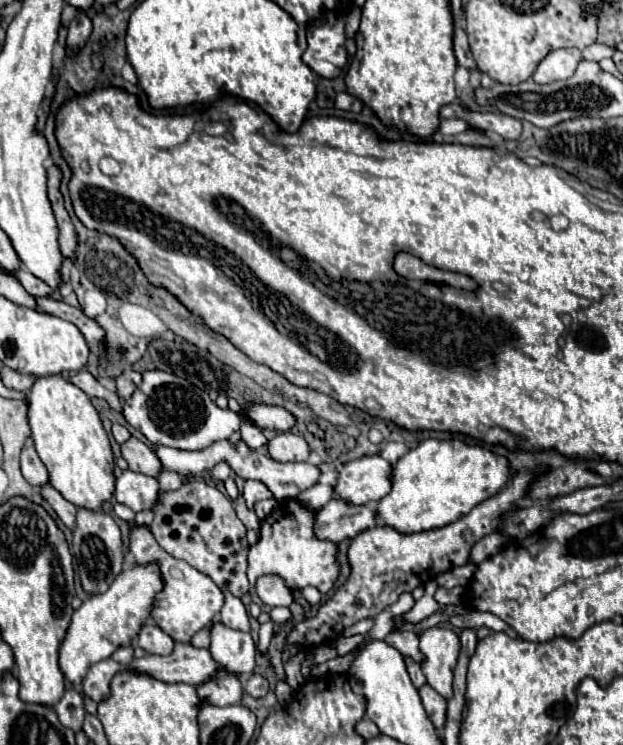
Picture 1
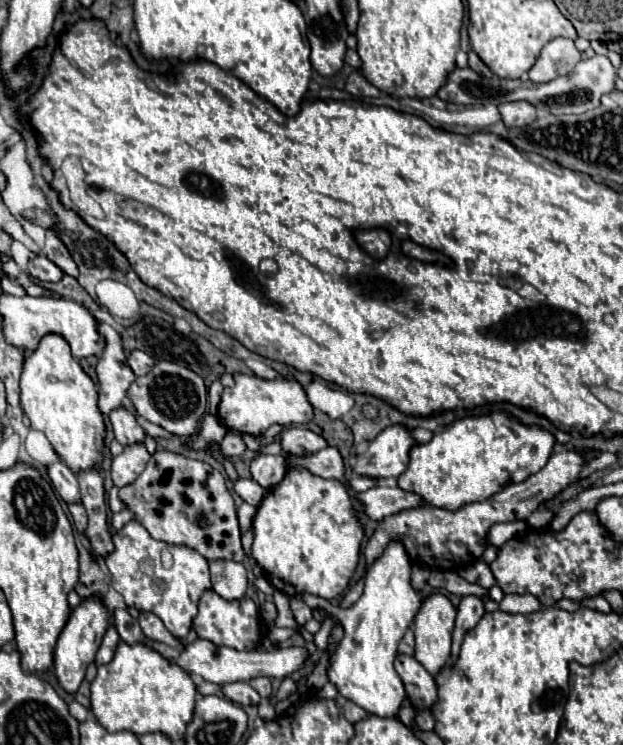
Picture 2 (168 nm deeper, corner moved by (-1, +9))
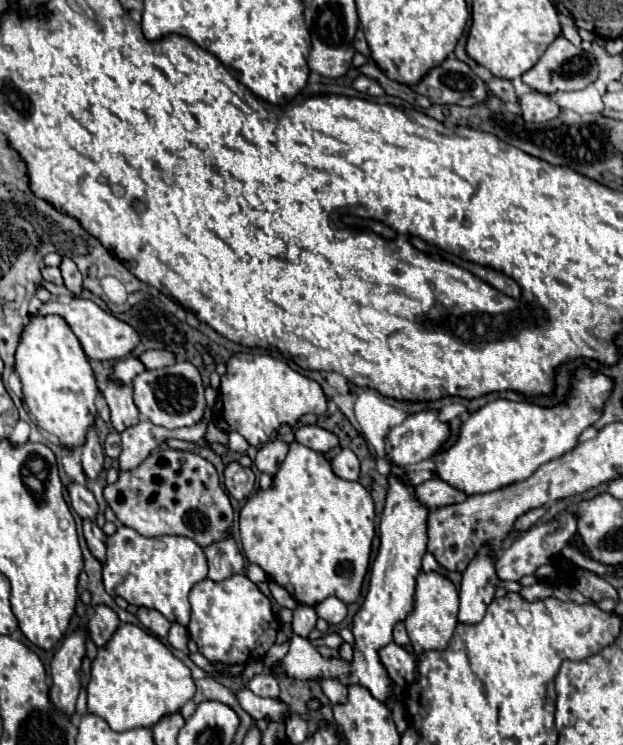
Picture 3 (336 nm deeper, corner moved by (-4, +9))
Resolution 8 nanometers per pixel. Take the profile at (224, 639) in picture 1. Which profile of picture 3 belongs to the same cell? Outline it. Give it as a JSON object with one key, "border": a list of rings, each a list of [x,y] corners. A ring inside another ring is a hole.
{"border":[[[244,574],[230,576],[222,582],[212,582],[210,578],[198,582],[190,592],[192,618],[188,632],[198,644],[198,652],[210,662],[248,662],[260,660],[276,640],[278,618],[272,612],[270,600],[250,582]]]}

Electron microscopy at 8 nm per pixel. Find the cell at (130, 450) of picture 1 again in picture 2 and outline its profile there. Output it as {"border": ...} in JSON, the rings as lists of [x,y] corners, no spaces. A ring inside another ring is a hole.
{"border":[[[123,406],[115,408],[111,414],[109,414],[109,420],[113,424],[113,432],[115,432],[115,440],[121,442],[123,446],[125,444],[135,444],[137,440],[145,440],[145,432],[143,428],[139,426],[135,414]]]}

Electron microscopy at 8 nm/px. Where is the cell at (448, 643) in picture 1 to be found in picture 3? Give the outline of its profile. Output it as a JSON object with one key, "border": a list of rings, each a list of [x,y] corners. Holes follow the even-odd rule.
{"border":[[[420,572],[416,578],[414,612],[406,618],[406,630],[416,654],[430,650],[446,650],[458,624],[458,592],[454,584],[438,572]]]}

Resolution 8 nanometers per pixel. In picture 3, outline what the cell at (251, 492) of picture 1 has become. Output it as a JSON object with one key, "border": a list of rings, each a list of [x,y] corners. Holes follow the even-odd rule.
{"border":[[[272,440],[266,446],[262,446],[258,450],[258,456],[254,460],[254,466],[260,472],[266,472],[270,476],[274,476],[280,468],[280,464],[284,462],[284,456],[288,454],[288,446],[282,440]]]}

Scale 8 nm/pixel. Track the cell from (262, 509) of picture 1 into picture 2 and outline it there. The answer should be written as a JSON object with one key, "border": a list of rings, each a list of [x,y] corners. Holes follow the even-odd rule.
{"border":[[[247,478],[235,480],[233,490],[237,492],[237,496],[241,496],[245,502],[249,502],[253,506],[259,506],[263,496],[265,496],[265,490],[255,480],[247,480]]]}

